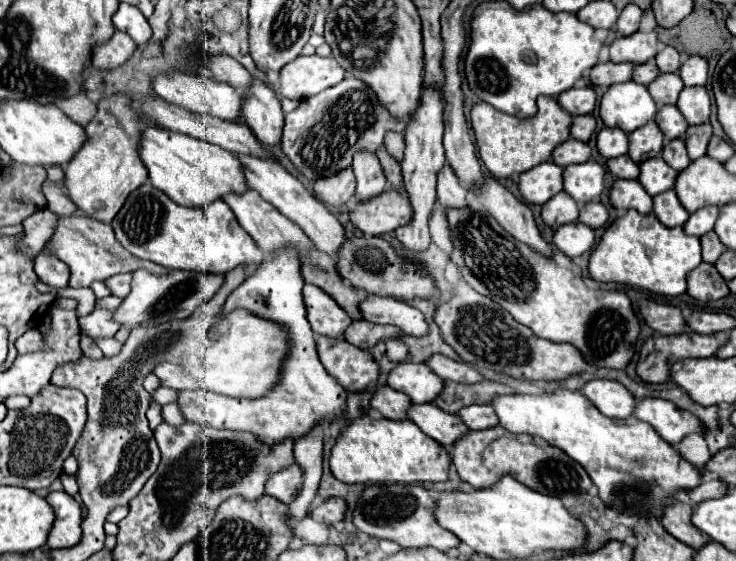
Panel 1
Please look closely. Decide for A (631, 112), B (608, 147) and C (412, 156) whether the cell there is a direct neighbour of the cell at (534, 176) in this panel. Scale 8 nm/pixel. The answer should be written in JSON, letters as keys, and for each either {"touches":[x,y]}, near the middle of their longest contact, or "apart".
{"A":"apart","B":"apart","C":"apart"}

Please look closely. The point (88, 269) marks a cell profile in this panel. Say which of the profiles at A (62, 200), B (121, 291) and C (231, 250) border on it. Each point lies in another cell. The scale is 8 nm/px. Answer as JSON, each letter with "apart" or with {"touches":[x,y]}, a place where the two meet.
{"A":{"touches":[69,215]},"B":{"touches":[117,273]},"C":{"touches":[133,253]}}

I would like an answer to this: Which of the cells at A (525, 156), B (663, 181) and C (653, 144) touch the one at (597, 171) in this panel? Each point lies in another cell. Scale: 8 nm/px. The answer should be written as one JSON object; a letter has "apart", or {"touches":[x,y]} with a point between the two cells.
{"A":"apart","B":"apart","C":"apart"}

